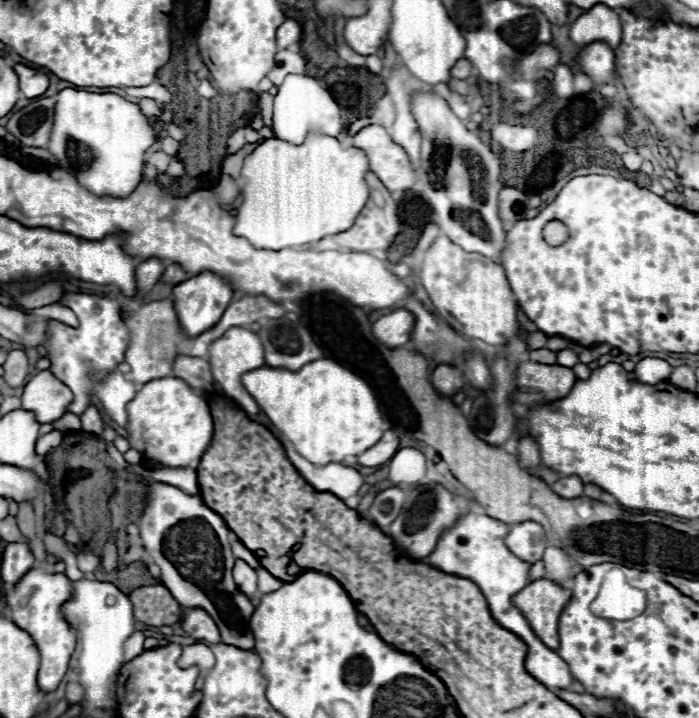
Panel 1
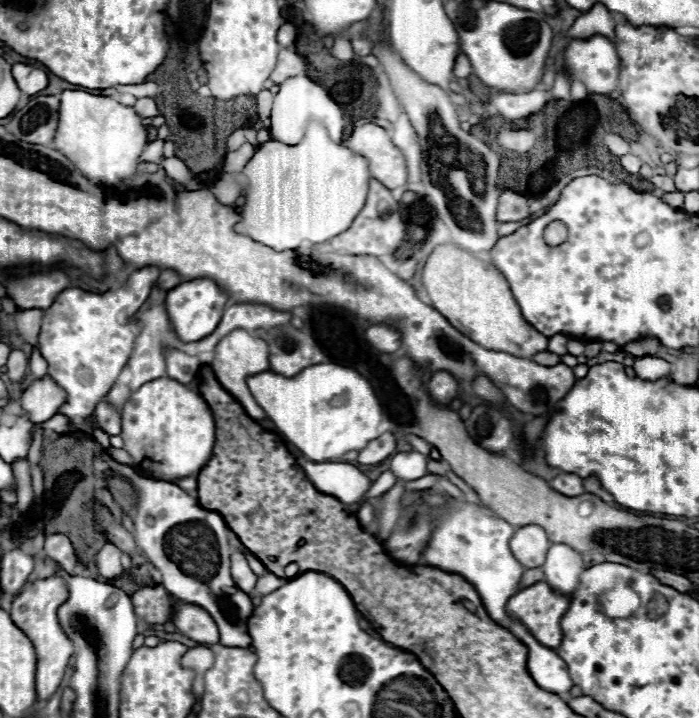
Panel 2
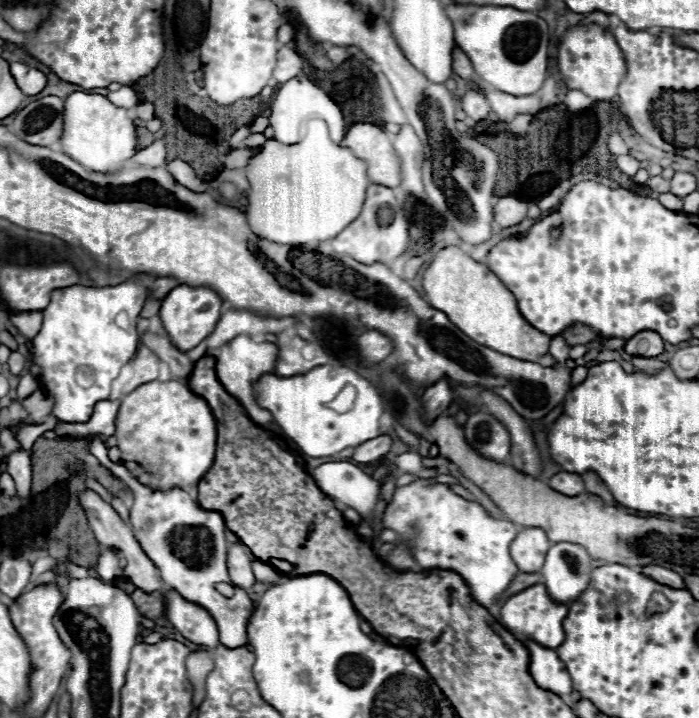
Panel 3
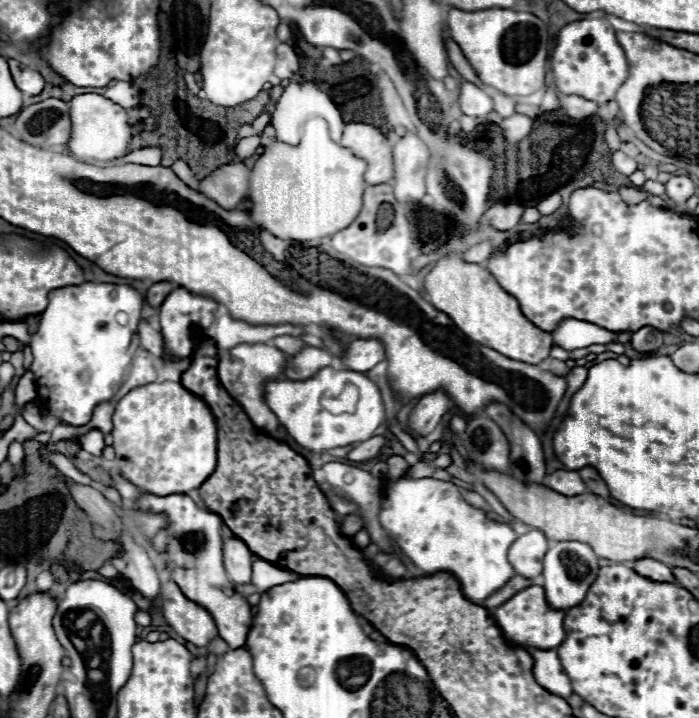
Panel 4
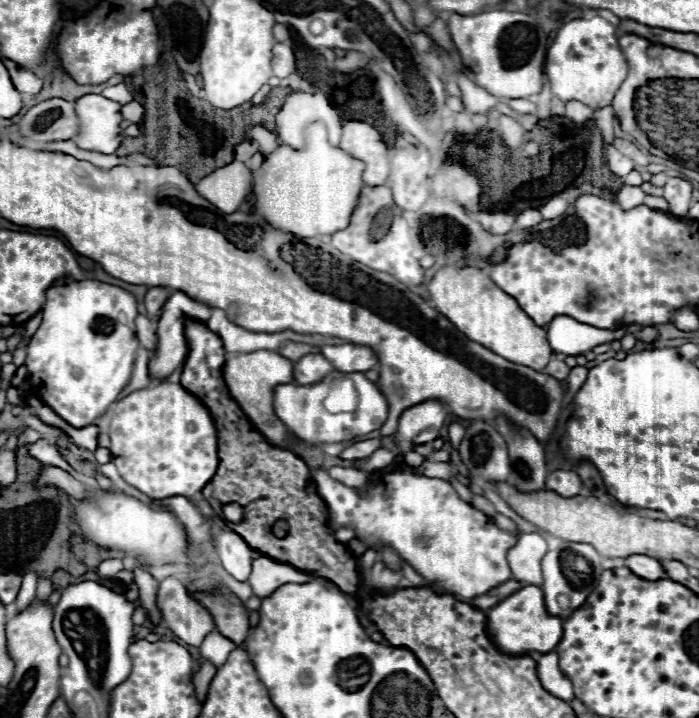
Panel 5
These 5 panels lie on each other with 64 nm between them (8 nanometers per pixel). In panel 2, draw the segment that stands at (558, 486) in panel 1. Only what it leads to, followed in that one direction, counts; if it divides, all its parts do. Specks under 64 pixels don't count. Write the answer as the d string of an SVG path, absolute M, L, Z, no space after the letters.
M560 474L550 482L550 486L564 496L580 496L584 492L582 478L576 474Z

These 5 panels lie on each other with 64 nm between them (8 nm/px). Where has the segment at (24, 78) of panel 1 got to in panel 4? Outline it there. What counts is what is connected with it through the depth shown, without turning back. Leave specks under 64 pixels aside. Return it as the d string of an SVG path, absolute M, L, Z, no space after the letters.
M8 60L8 64L10 64L10 72L12 72L12 76L14 76L16 86L18 86L24 94L36 96L36 94L42 92L42 88L44 88L44 78L42 78L42 74L38 74L36 70L30 70L28 66L22 66L22 64L16 62L16 60Z

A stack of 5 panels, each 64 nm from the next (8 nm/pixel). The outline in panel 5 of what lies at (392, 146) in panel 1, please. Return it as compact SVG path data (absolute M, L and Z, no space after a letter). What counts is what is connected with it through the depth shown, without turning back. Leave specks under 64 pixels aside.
M346 122L340 148L366 164L362 180L368 186L380 186L386 182L390 174L388 146L374 126L364 122Z

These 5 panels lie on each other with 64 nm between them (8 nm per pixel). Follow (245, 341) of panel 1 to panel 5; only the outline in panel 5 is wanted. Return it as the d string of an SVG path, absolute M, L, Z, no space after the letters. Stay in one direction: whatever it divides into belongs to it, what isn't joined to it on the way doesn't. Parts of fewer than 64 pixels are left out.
M266 350L240 352L232 358L226 358L226 362L222 366L222 374L224 374L224 382L226 382L232 398L240 404L240 408L254 422L254 426L268 438L268 442L272 442L274 446L280 446L284 440L294 436L278 420L278 416L274 414L274 408L272 408L272 390L278 384L290 384L292 382L292 362L290 360L280 356L278 352L266 352Z

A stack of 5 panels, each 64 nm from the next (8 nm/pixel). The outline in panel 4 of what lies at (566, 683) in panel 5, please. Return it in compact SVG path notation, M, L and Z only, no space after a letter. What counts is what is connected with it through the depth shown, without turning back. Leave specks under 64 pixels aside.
M528 646L528 652L534 658L532 672L534 672L536 682L548 692L568 698L572 694L572 686L570 686L570 678L562 670L558 654L554 650L540 650L532 646Z

